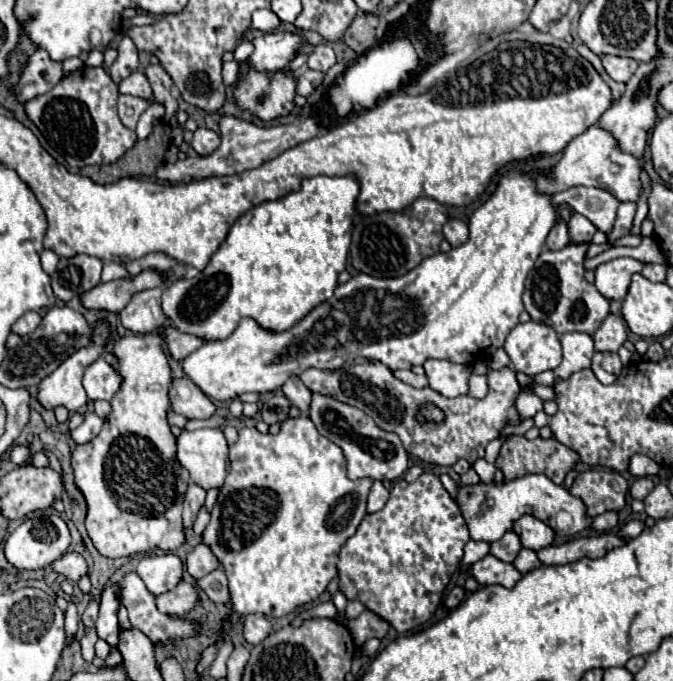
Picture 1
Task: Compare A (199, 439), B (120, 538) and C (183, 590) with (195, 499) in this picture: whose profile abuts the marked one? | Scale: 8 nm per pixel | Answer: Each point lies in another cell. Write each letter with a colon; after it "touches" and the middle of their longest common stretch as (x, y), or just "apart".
A: touches (198, 484)
B: touches (183, 506)
C: apart

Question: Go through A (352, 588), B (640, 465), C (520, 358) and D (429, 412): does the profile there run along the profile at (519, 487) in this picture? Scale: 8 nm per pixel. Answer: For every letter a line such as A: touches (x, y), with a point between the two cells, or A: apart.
A: touches (463, 516)
B: apart
C: apart
D: apart

